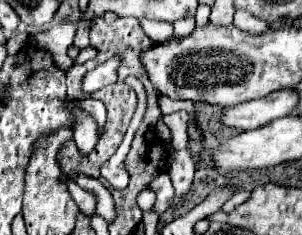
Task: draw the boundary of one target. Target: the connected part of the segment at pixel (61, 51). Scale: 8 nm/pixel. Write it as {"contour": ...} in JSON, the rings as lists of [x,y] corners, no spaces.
{"contour":[[[59,24],[59,26],[51,26],[47,32],[39,32],[35,36],[37,46],[47,50],[53,56],[55,64],[65,72],[73,66],[73,62],[67,56],[67,48],[73,44],[75,30],[77,30],[77,24]]]}

